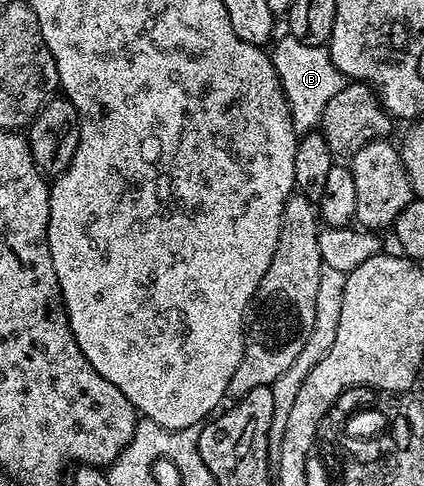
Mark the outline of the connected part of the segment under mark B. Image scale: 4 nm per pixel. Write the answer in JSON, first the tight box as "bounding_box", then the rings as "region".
{"bounding_box":[271,35,345,135],"region":[[[293,35],[278,39],[271,50],[273,67],[280,78],[288,100],[292,124],[298,135],[314,131],[320,123],[323,108],[345,85],[345,77],[330,58],[328,47],[305,45]]]}

